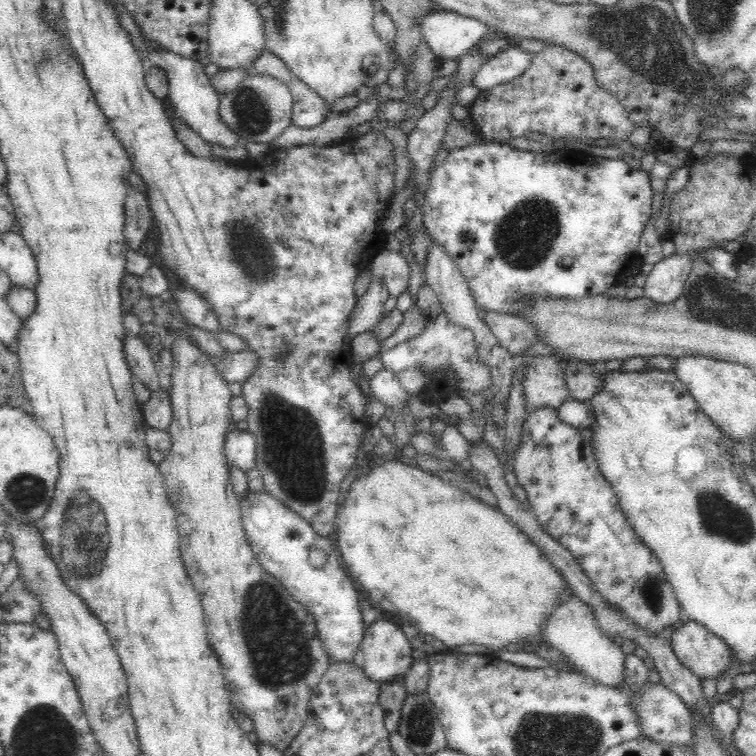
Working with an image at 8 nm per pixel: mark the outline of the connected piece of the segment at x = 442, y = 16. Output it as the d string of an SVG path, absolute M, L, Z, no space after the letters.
M443 9L420 18L420 31L437 60L458 59L490 36L490 29L483 22Z

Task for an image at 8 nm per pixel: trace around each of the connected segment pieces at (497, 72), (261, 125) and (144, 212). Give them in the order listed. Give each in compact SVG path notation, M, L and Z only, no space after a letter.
M518 46L504 49L483 62L473 74L471 85L475 90L488 90L520 76L528 66L531 53Z
M250 72L234 90L219 95L220 120L237 133L240 144L272 142L286 127L292 125L293 98L290 89L278 79Z
M130 185L124 204L124 235L129 249L138 251L155 222L147 196Z

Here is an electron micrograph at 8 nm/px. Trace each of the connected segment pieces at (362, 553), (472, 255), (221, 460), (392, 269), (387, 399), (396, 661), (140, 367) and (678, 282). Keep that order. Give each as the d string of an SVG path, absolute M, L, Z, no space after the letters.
M395 459L386 460L382 462L382 466L374 466L374 468L364 466L364 471L352 481L349 490L344 504L337 510L333 530L345 572L355 580L359 589L366 596L366 600L381 613L390 612L397 620L402 618L405 623L414 626L420 633L431 634L434 638L442 640L448 647L482 644L496 653L500 649L504 650L510 642L518 644L522 640L527 641L530 637L541 638L541 628L549 612L562 597L567 597L570 592L567 583L555 566L526 534L508 520L500 509L479 501L467 490L453 486L450 481L434 475L434 472L430 472L429 466L412 466L404 462L397 462Z
M487 142L486 144L470 144L464 148L454 148L449 151L444 162L432 168L424 196L423 218L426 233L444 247L452 261L460 268L460 272L469 284L475 303L482 311L498 311L517 315L525 309L523 296L578 298L588 295L604 294L610 286L624 284L633 276L636 267L642 263L639 254L639 242L642 234L651 220L652 201L655 194L650 184L650 173L643 169L631 168L624 159L604 158L570 148L564 151L554 151L550 154L520 150L508 143Z
M170 331L168 332L169 336L171 336L170 345L168 347L169 350L172 351L173 360L170 378L170 401L172 401L173 419L167 431L170 433L172 444L170 450L164 455L162 462L157 466L159 467L159 472L162 473L162 476L165 478L164 484L167 497L176 511L177 531L180 535L181 559L187 570L187 575L192 581L194 590L198 593L198 596L200 596L204 611L207 639L212 649L214 649L221 665L222 675L224 676L225 686L228 689L231 705L239 709L245 716L252 719L254 723L253 731L258 735L258 743L270 744L274 746L274 749L278 749L278 751L283 754L288 749L288 746L296 739L296 736L302 731L308 717L310 698L314 689L316 689L316 686L318 686L320 680L324 677L325 672L328 670L329 663L332 662L332 660L325 651L323 642L319 639L314 617L288 592L288 589L284 588L284 585L278 579L268 574L268 572L260 566L260 563L254 558L252 547L248 544L246 535L244 534L243 515L240 510L239 497L233 490L232 483L229 481L230 471L228 471L228 468L230 468L230 466L228 460L224 456L224 439L226 433L230 431L228 427L232 421L229 408L233 395L228 389L228 382L219 377L215 366L211 363L210 356L202 352L194 342L189 340L189 338L184 338L176 333L170 333Z
M386 247L371 260L368 260L368 269L372 272L372 281L380 277L392 296L400 296L408 290L410 280L410 259L396 253L394 247Z
M383 368L374 374L369 385L375 400L379 400L390 410L402 410L406 406L406 400L410 398L397 374L388 369Z
M382 617L377 618L364 630L364 638L360 642L360 654L363 657L363 670L369 680L390 683L403 679L410 674L414 658L413 647L397 622L389 622Z
M139 336L124 337L124 354L132 376L142 381L150 392L156 389L162 389L159 374L157 373L155 362L152 361L152 352L144 344Z
M674 253L654 265L643 286L643 296L658 304L674 302L682 294L691 272L692 259Z

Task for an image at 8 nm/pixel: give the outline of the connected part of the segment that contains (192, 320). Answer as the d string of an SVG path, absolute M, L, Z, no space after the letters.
M175 290L173 292L174 308L183 316L185 321L193 326L202 328L210 333L224 331L218 323L215 310L209 307L209 302L195 290Z

